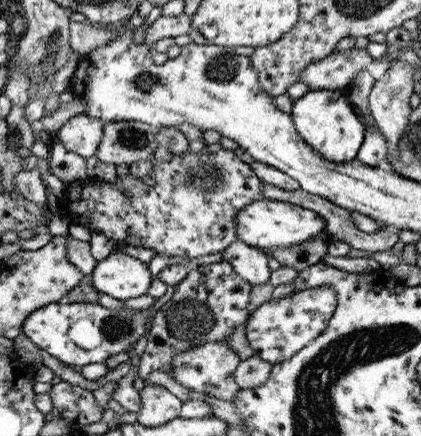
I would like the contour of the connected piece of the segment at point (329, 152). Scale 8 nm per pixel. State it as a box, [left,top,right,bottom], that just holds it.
[289,88,364,164]

